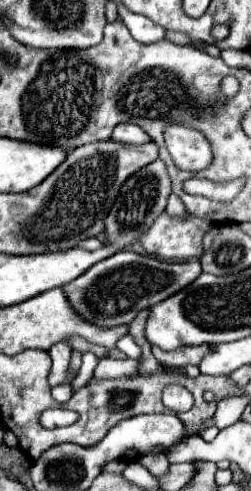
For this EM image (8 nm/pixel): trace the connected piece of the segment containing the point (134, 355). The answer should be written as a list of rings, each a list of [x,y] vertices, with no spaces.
[[[126,335],[124,339],[120,339],[120,341],[118,341],[118,349],[120,349],[120,351],[124,351],[130,359],[136,359],[136,361],[140,361],[140,359],[142,359],[140,347],[132,341],[132,337],[130,337],[130,335]]]

